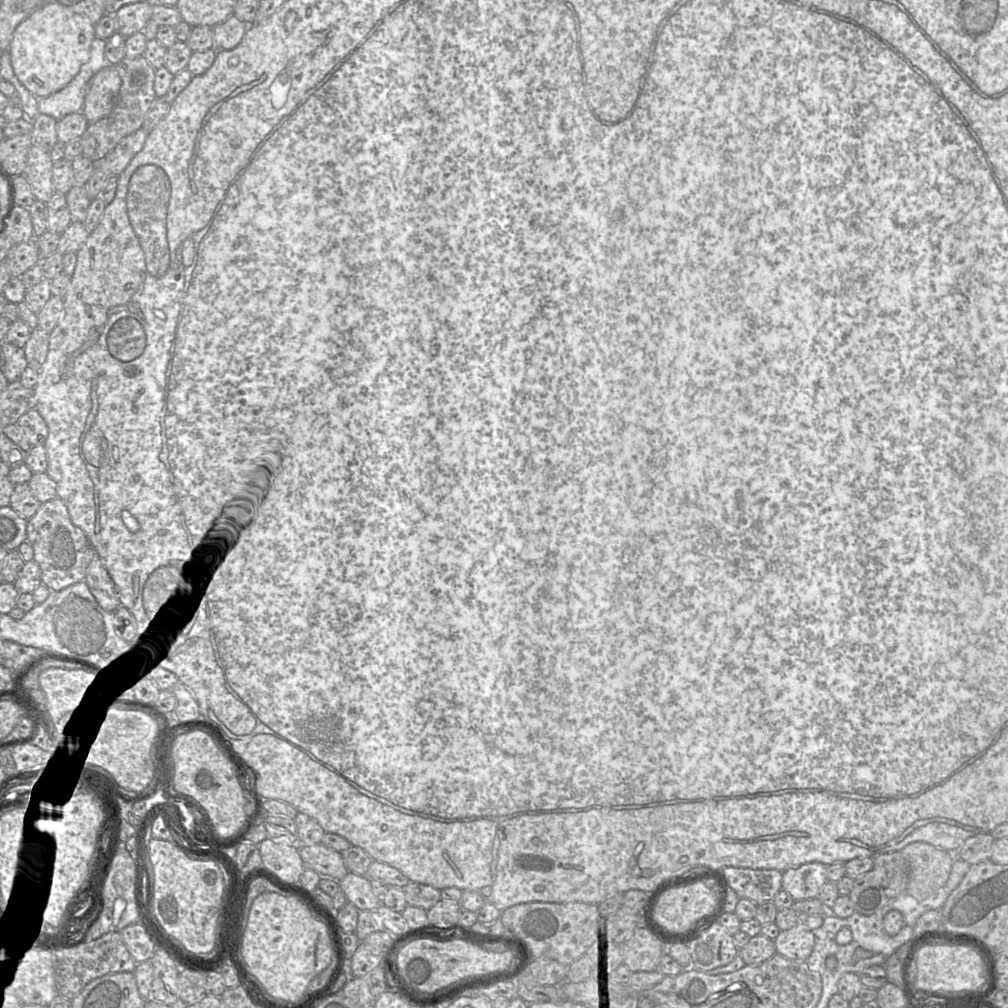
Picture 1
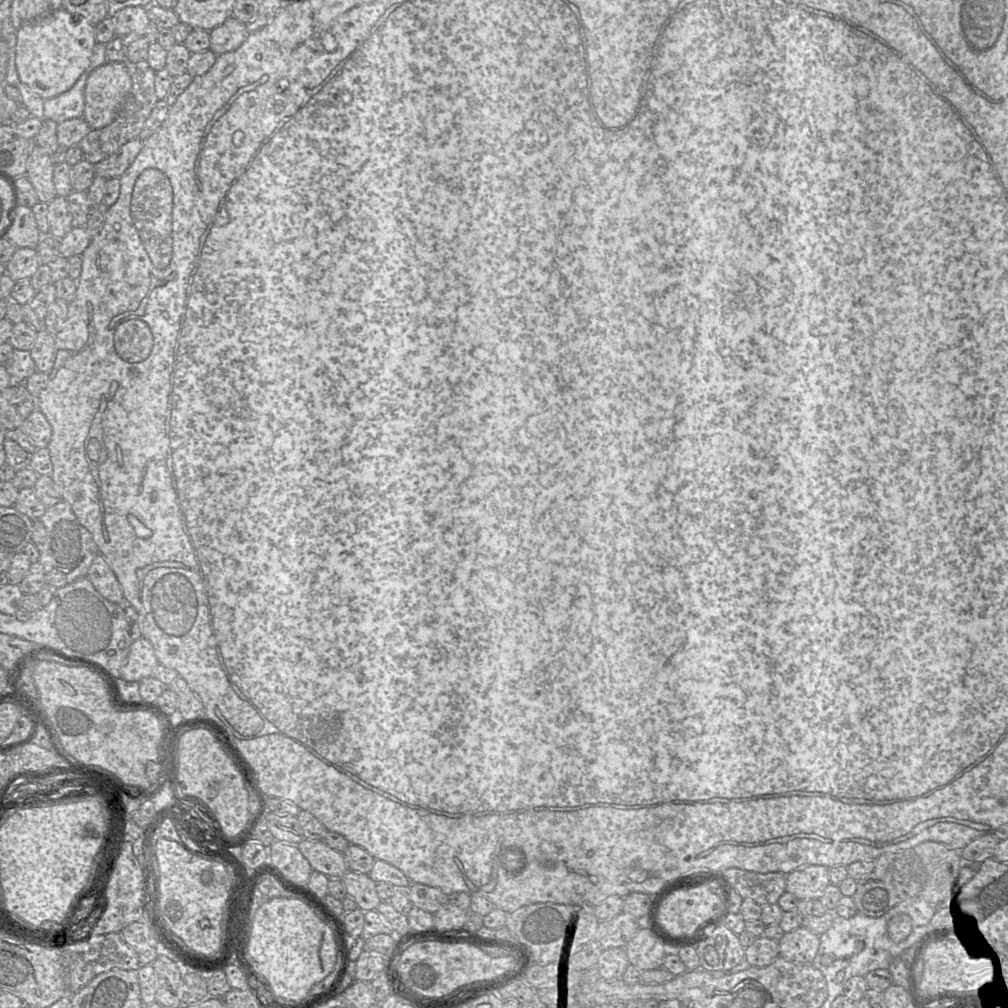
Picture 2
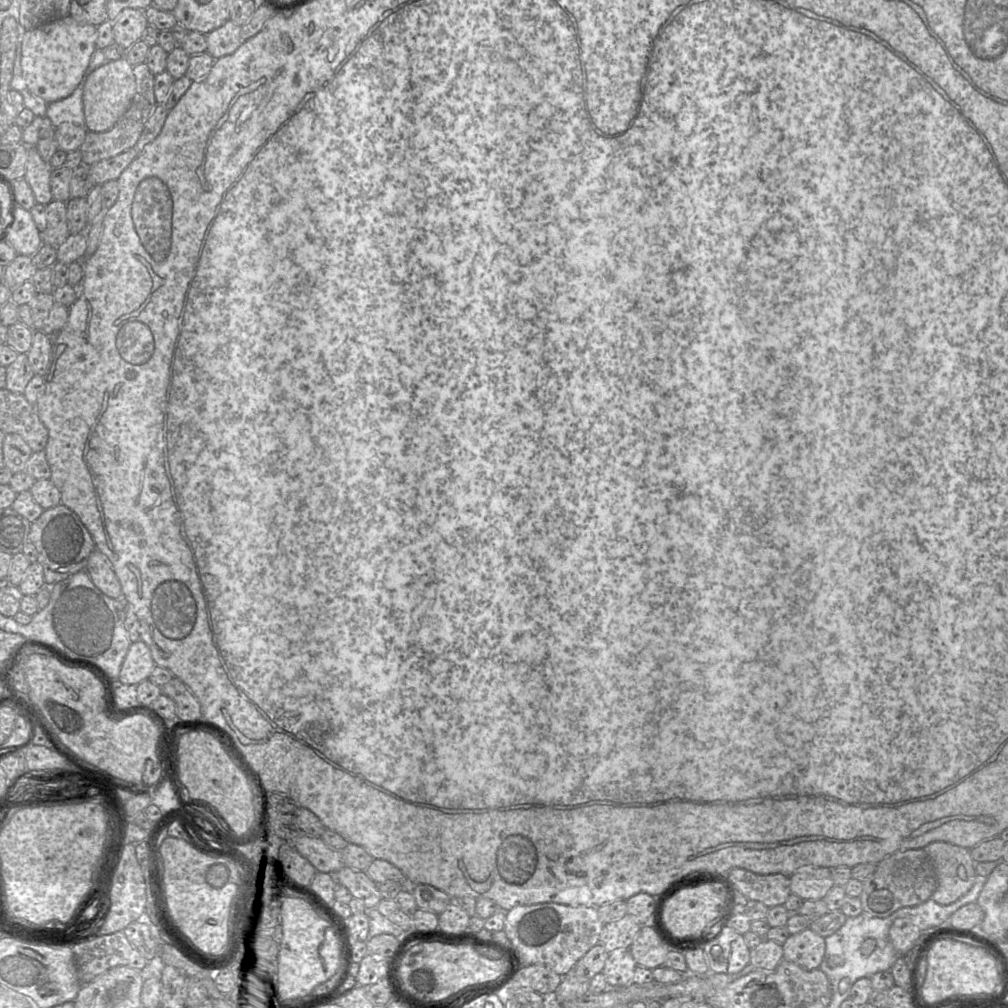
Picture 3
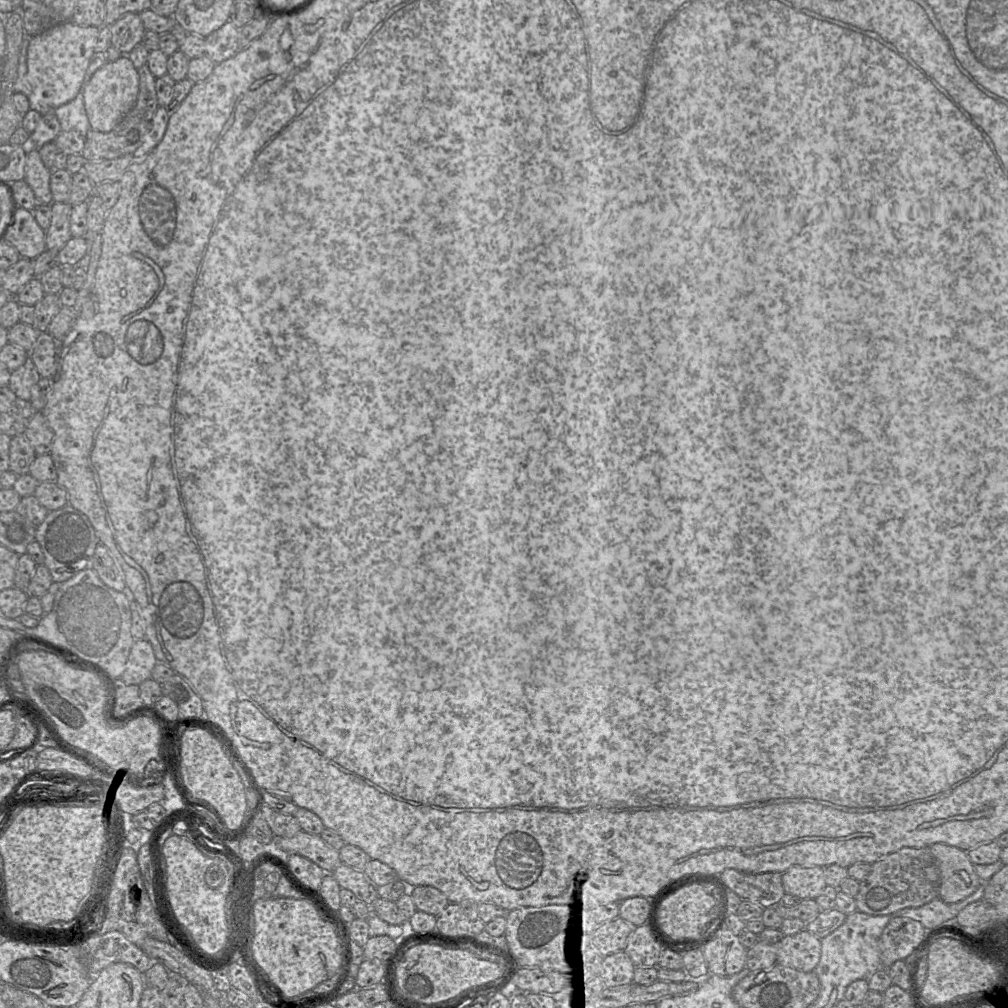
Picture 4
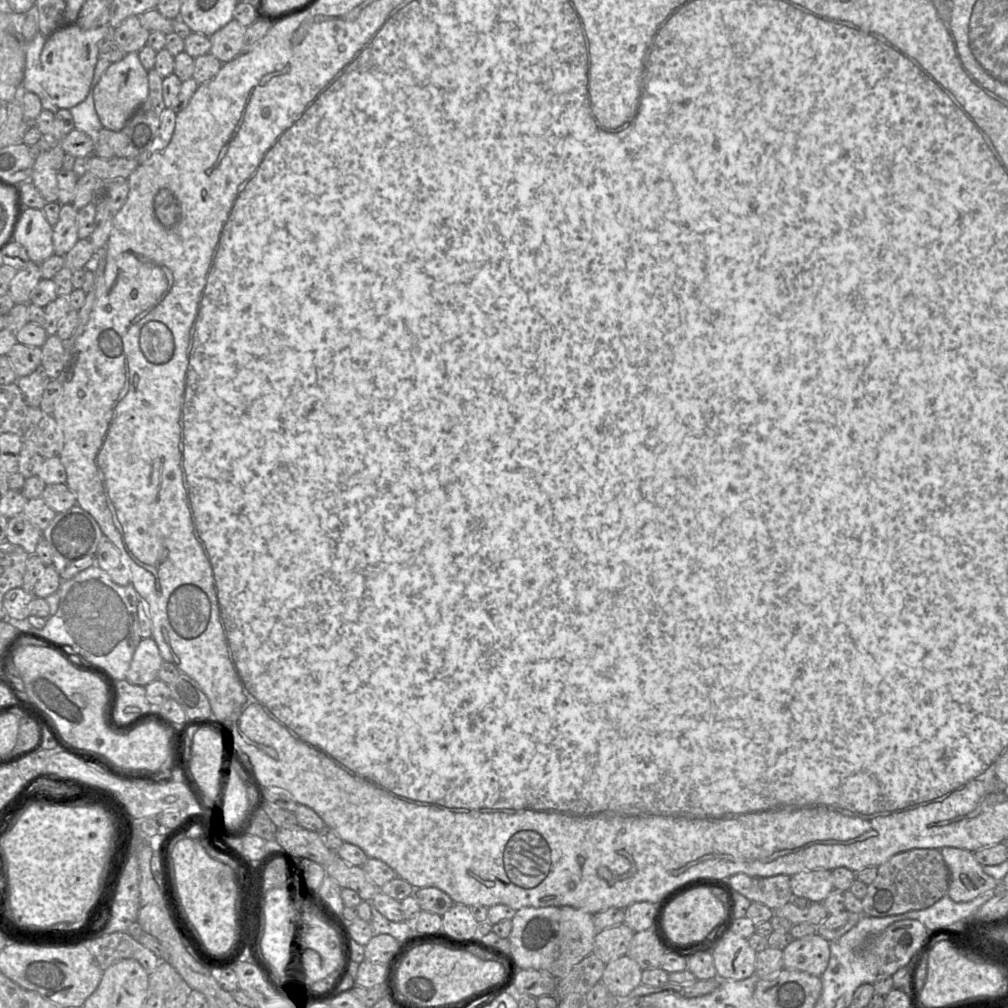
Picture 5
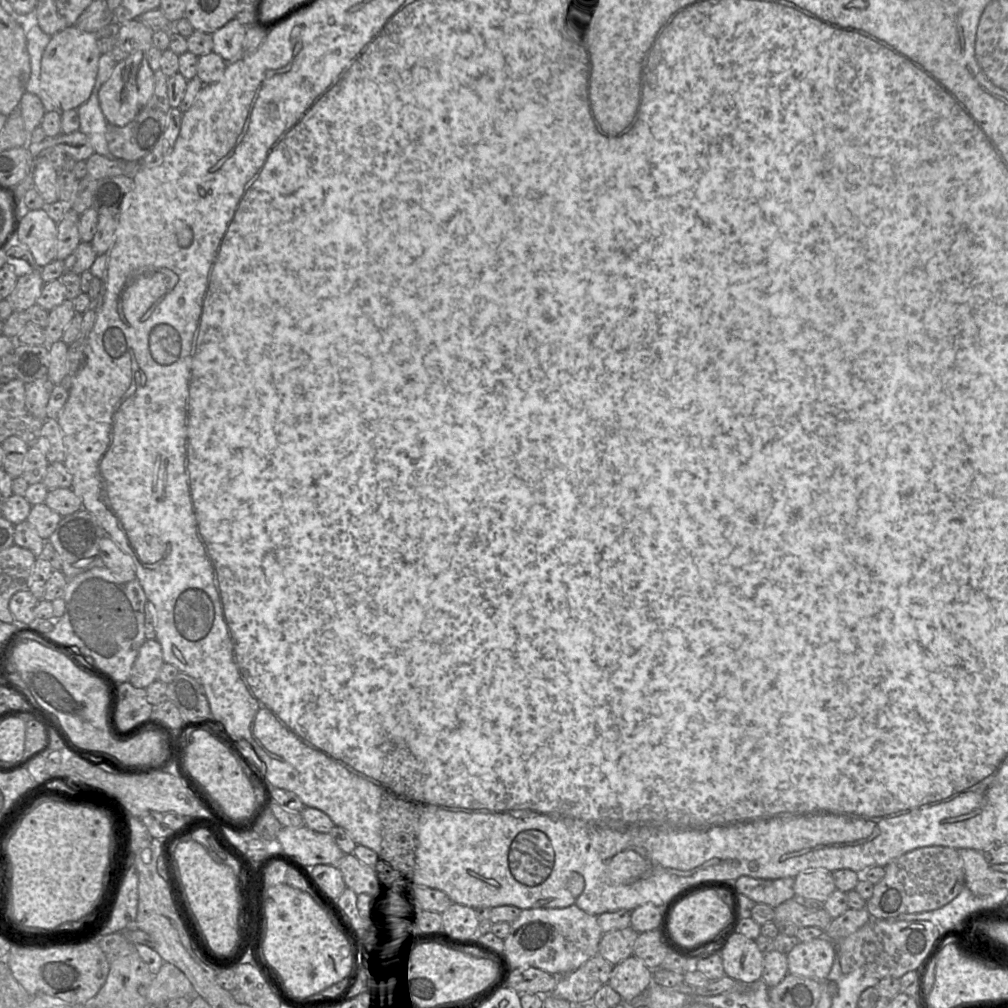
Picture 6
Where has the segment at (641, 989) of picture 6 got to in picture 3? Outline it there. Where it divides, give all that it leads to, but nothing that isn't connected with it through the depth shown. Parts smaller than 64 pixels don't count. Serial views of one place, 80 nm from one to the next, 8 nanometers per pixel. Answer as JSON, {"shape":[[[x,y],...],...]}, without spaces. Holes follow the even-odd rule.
{"shape":[[[617,949],[608,954],[601,973],[609,988],[628,986],[633,978],[636,963],[628,949]]]}

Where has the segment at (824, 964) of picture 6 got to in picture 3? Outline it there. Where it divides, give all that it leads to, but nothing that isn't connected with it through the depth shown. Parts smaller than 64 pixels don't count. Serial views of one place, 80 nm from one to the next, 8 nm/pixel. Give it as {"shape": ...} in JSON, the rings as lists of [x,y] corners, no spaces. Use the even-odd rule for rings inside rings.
{"shape":[[[811,929],[789,935],[782,945],[783,959],[804,969],[819,968],[825,954],[825,938]]]}

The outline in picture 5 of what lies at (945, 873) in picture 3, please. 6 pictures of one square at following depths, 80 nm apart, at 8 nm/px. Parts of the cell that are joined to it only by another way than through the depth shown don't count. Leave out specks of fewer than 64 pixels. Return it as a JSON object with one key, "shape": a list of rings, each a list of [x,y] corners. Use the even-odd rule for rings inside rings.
{"shape":[[[944,847],[940,852],[949,870],[947,896],[954,902],[971,901],[999,886],[999,881],[983,871],[974,852],[954,847]]]}

